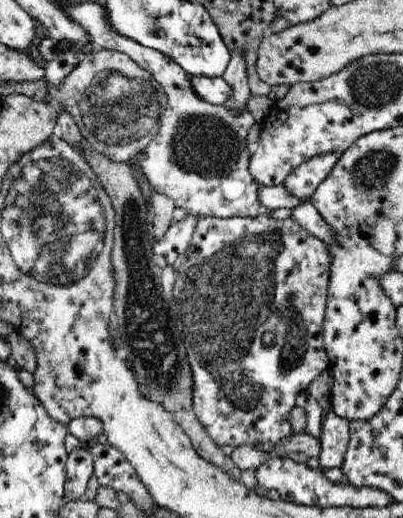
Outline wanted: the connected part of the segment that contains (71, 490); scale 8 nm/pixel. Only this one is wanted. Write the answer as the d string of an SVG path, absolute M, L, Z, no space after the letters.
M89 445L76 448L66 460L65 499L76 501L84 499L88 481L94 475L94 462Z

